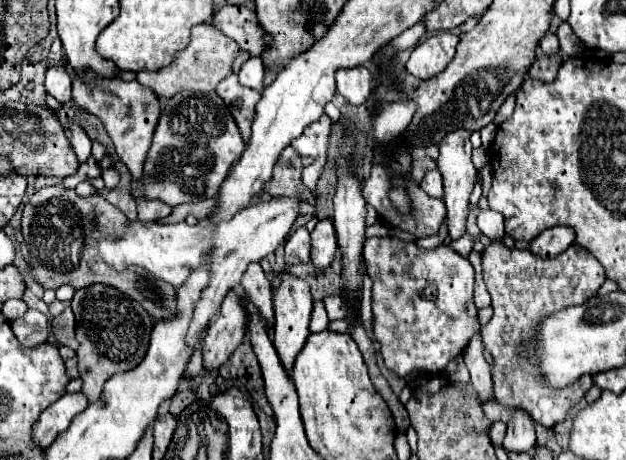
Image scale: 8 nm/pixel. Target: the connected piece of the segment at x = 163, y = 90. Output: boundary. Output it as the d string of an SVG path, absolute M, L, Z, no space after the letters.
M201 23L195 29L191 29L191 43L187 45L187 49L175 53L175 59L167 67L169 75L165 75L165 69L139 71L137 81L165 99L173 97L179 91L215 91L217 83L233 73L231 61L235 59L237 53L239 53L239 45L235 45L235 41L231 41L211 23Z

